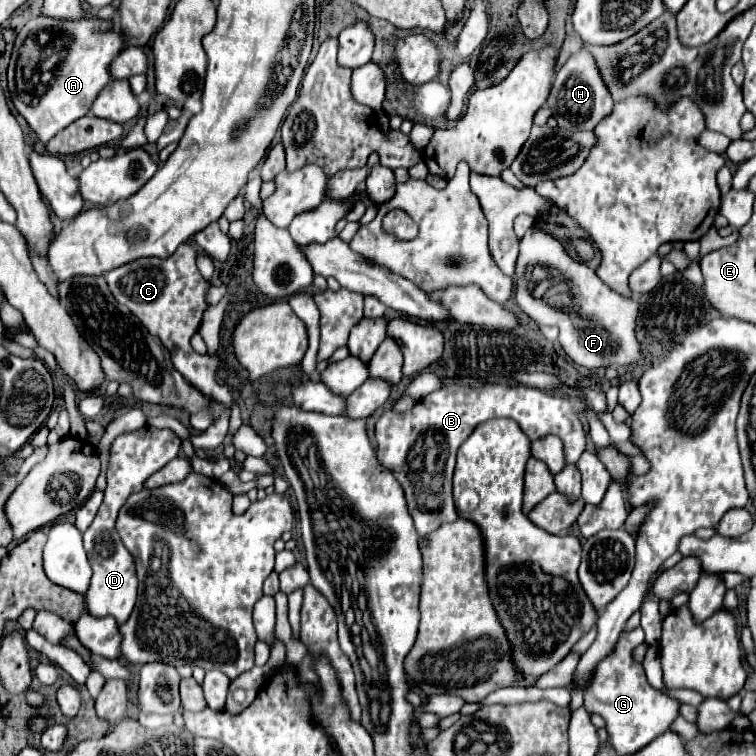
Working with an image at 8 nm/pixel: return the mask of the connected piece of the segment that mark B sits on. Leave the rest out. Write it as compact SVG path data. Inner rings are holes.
M485 384L481 390L461 386L441 388L419 400L409 412L401 414L387 410L377 420L377 456L403 486L417 534L427 536L439 526L459 518L451 492L455 454L461 442L475 430L477 424L491 418L513 418L531 440L547 434L559 436L565 444L565 462L577 462L586 448L580 414L585 414L585 409L577 400L553 396L549 392L527 386L513 388L503 384Z

